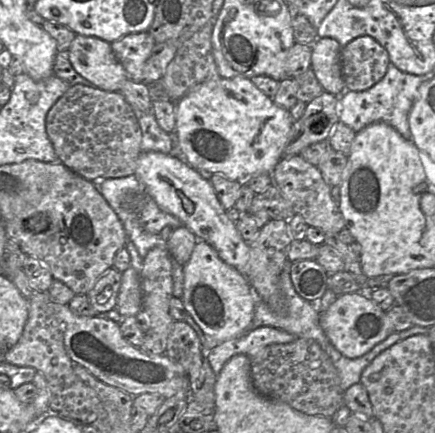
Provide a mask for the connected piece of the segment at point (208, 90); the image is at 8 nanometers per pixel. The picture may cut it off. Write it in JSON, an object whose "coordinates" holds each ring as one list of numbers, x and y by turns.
{"coordinates":[[234,77,234,78,220,78,214,82,207,82,200,86,191,89,180,100,176,102,176,127,175,131,178,136,179,146,183,153,185,162,196,170,206,170,210,173,220,173,230,180,238,180,247,174,272,172,275,166,283,157,285,146,290,138,291,131,296,122,290,111,278,106,273,98,268,97,264,92,259,90,250,78,246,77]]}

